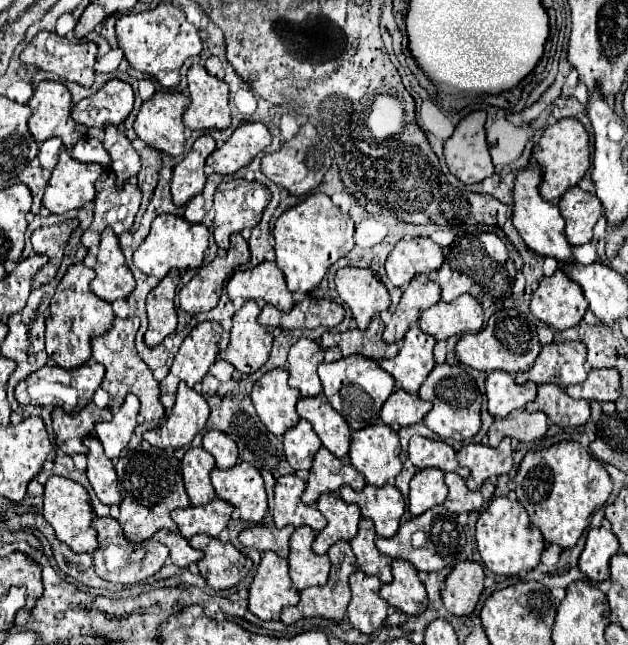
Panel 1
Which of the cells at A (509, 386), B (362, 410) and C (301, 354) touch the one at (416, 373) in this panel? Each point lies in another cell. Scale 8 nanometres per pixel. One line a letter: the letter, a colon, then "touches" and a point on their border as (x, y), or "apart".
A: apart
B: touches (387, 373)
C: apart

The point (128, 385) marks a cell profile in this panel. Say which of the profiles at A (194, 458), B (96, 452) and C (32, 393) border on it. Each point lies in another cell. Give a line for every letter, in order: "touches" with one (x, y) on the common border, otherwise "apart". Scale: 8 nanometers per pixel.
A: apart
B: apart
C: touches (103, 367)

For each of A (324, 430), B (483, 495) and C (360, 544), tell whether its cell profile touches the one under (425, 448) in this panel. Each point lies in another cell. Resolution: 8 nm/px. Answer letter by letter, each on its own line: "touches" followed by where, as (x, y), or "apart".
A: apart
B: touches (453, 472)
C: apart

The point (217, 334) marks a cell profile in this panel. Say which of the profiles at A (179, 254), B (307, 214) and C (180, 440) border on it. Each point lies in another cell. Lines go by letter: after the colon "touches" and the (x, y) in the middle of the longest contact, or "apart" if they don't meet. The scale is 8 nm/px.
A: apart
B: apart
C: touches (185, 383)

